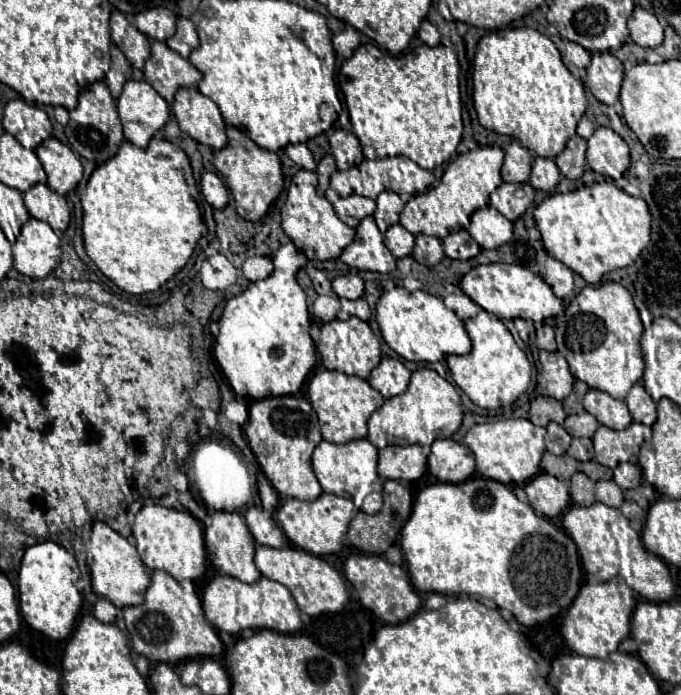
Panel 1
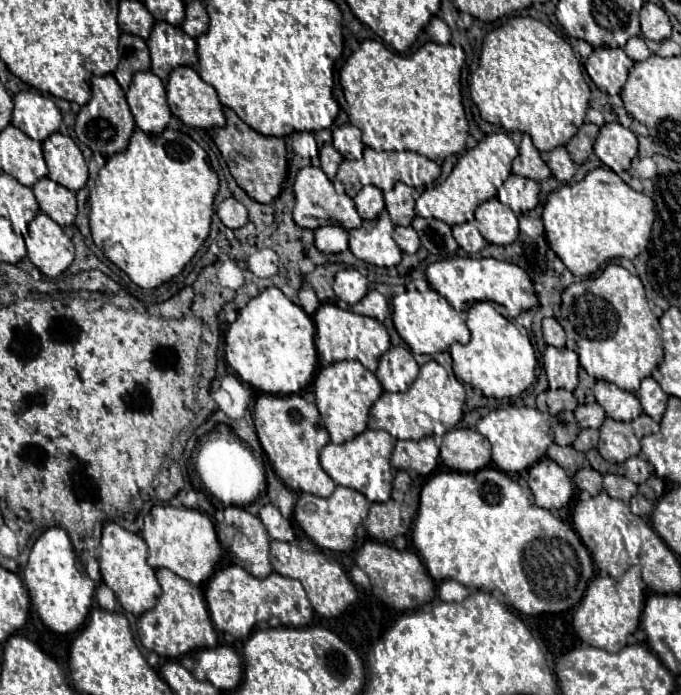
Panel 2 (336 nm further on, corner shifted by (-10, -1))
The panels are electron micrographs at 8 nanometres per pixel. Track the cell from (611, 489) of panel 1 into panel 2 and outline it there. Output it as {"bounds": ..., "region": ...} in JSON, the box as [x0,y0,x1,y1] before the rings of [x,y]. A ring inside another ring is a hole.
{"bounds":[604,474,638,502],"region":[[[606,474],[604,476],[604,490],[608,492],[610,498],[618,498],[622,502],[630,502],[630,498],[636,494],[638,486],[632,480],[628,480],[626,476]]]}

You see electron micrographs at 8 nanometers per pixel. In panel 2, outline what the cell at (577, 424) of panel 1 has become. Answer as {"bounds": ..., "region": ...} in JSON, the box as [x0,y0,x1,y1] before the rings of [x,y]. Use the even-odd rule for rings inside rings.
{"bounds":[574,404,606,428],"region":[[[598,404],[578,406],[574,410],[574,416],[582,428],[600,428],[604,424],[604,418],[606,418],[604,410]]]}

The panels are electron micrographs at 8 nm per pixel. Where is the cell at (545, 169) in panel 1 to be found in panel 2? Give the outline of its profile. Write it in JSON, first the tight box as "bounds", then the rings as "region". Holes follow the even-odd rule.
{"bounds":[542,148,576,182],"region":[[[556,148],[556,150],[550,150],[550,152],[544,152],[542,154],[542,160],[546,160],[546,166],[552,170],[552,176],[560,182],[570,182],[574,172],[576,172],[576,166],[574,162],[570,160],[566,148]]]}

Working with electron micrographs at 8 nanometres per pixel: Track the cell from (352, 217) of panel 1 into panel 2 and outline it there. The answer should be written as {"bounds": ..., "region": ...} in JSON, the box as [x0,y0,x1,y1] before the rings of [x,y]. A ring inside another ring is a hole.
{"bounds":[354,186,384,220],"region":[[[364,186],[358,196],[354,198],[356,210],[364,220],[372,220],[374,216],[378,216],[378,212],[384,210],[384,198],[382,198],[382,190],[378,190],[376,186]]]}

